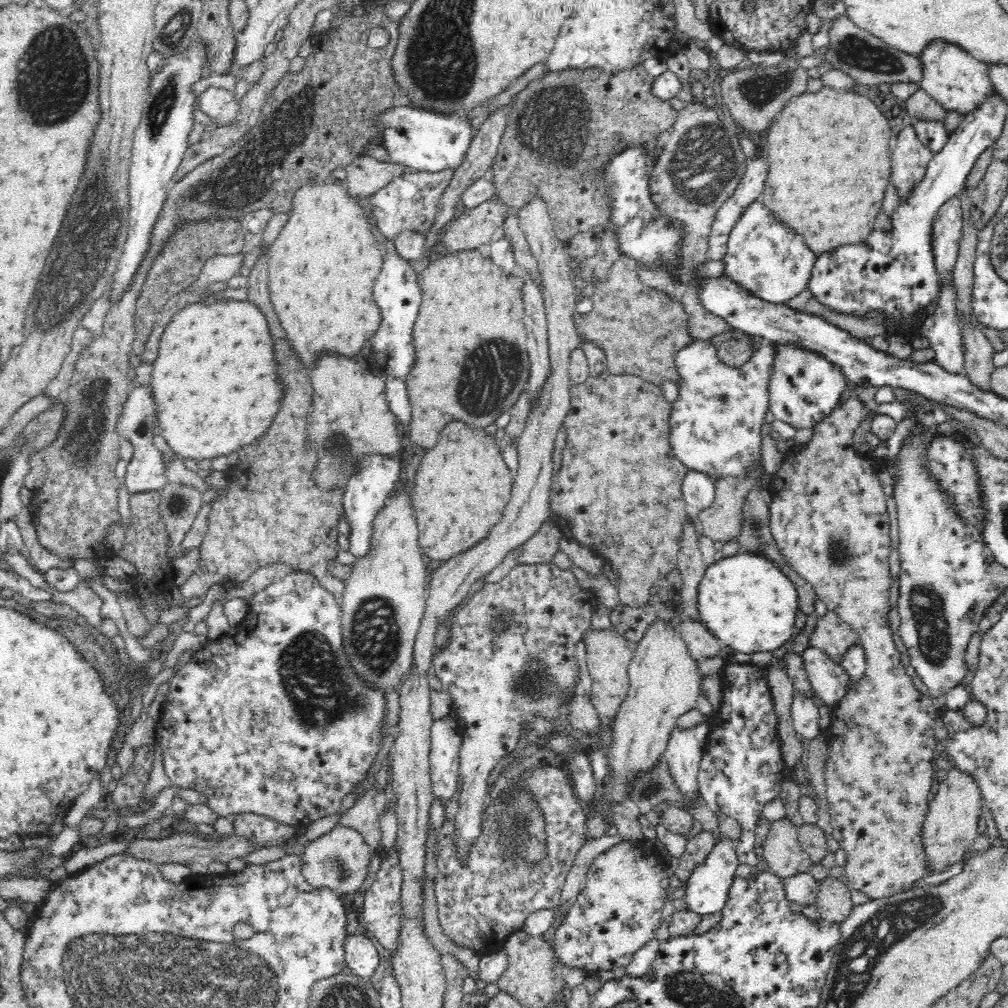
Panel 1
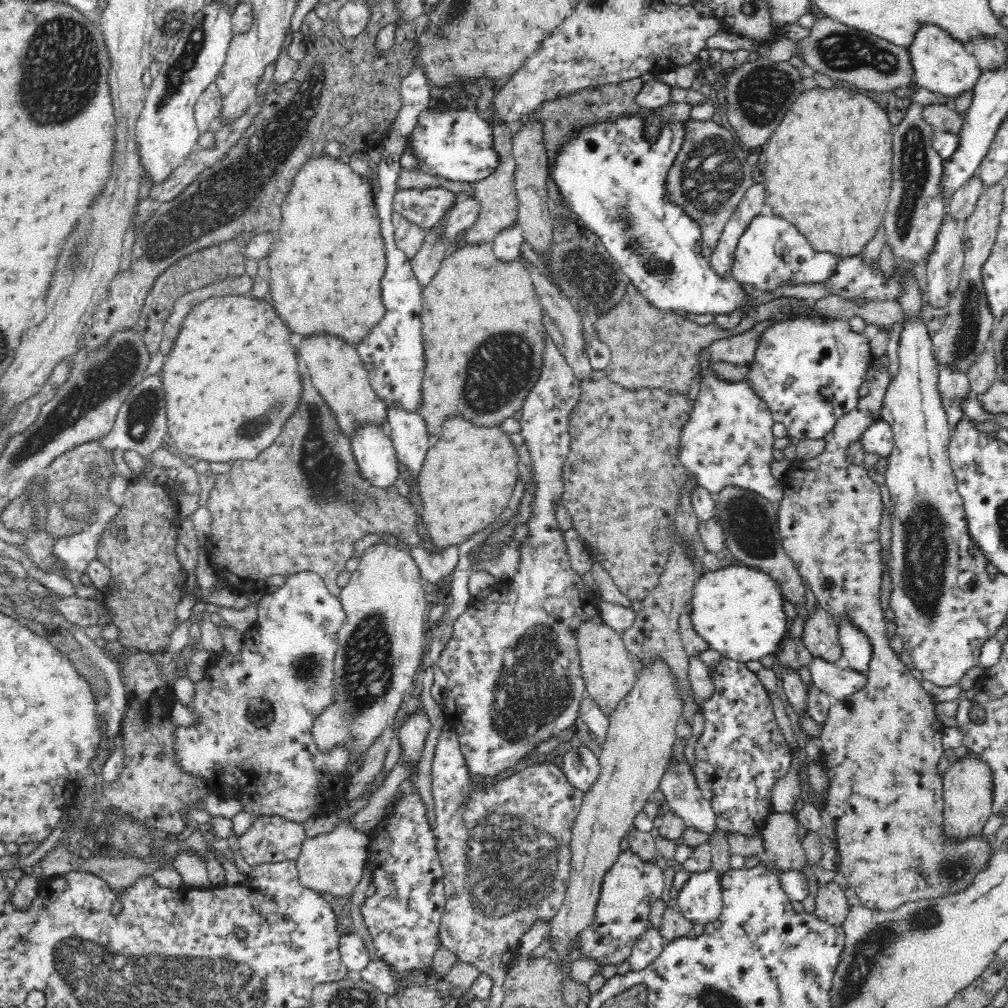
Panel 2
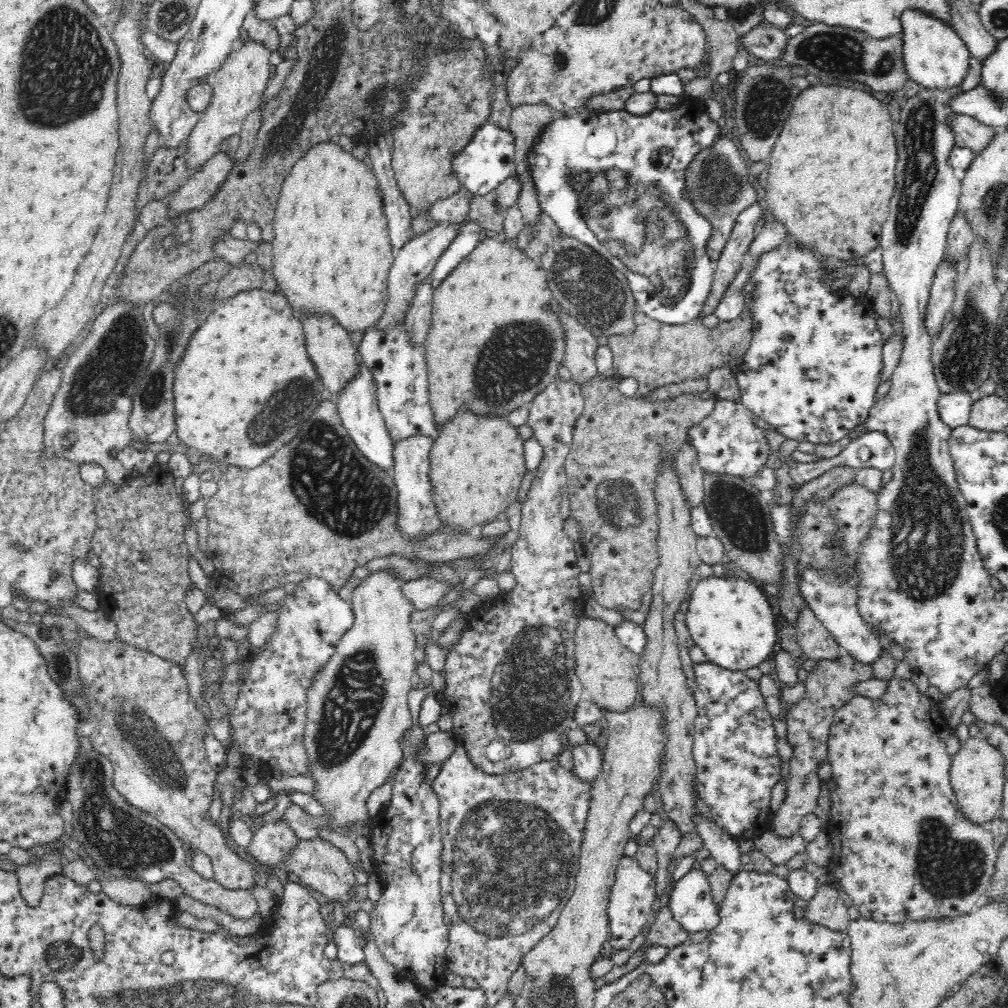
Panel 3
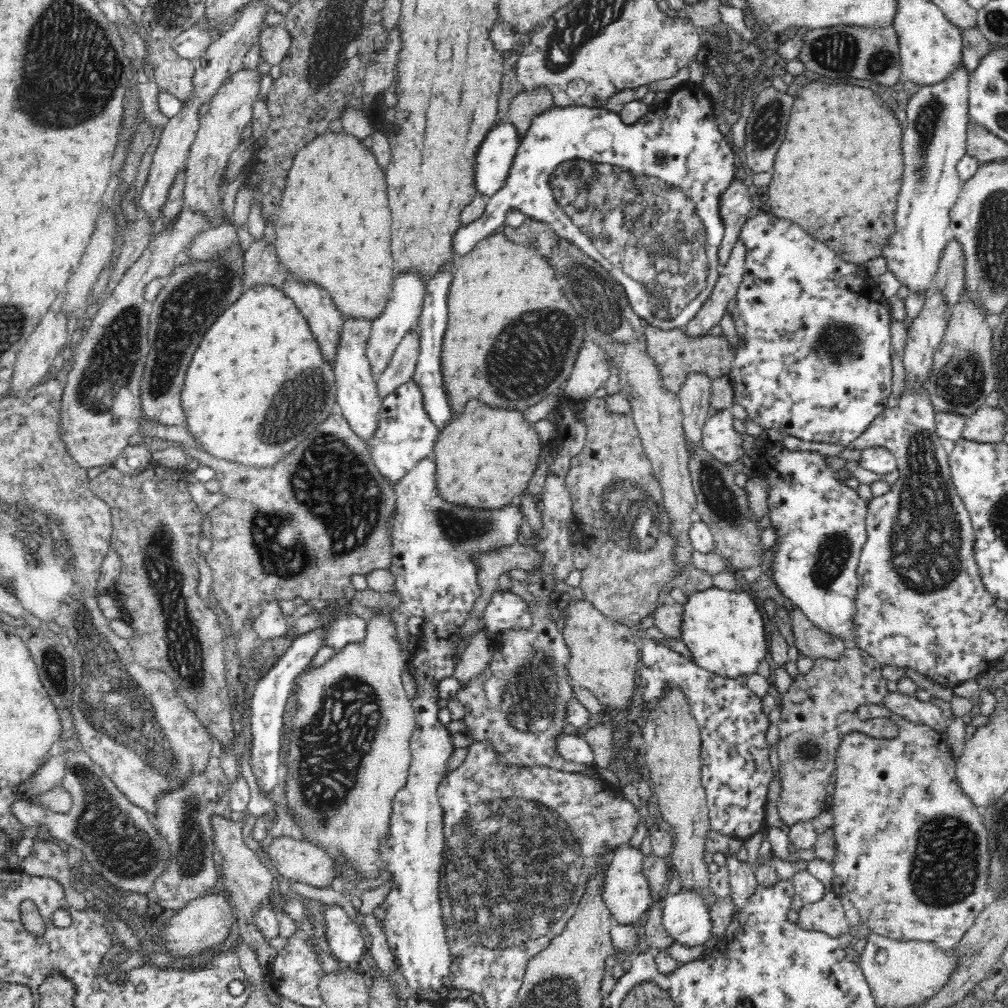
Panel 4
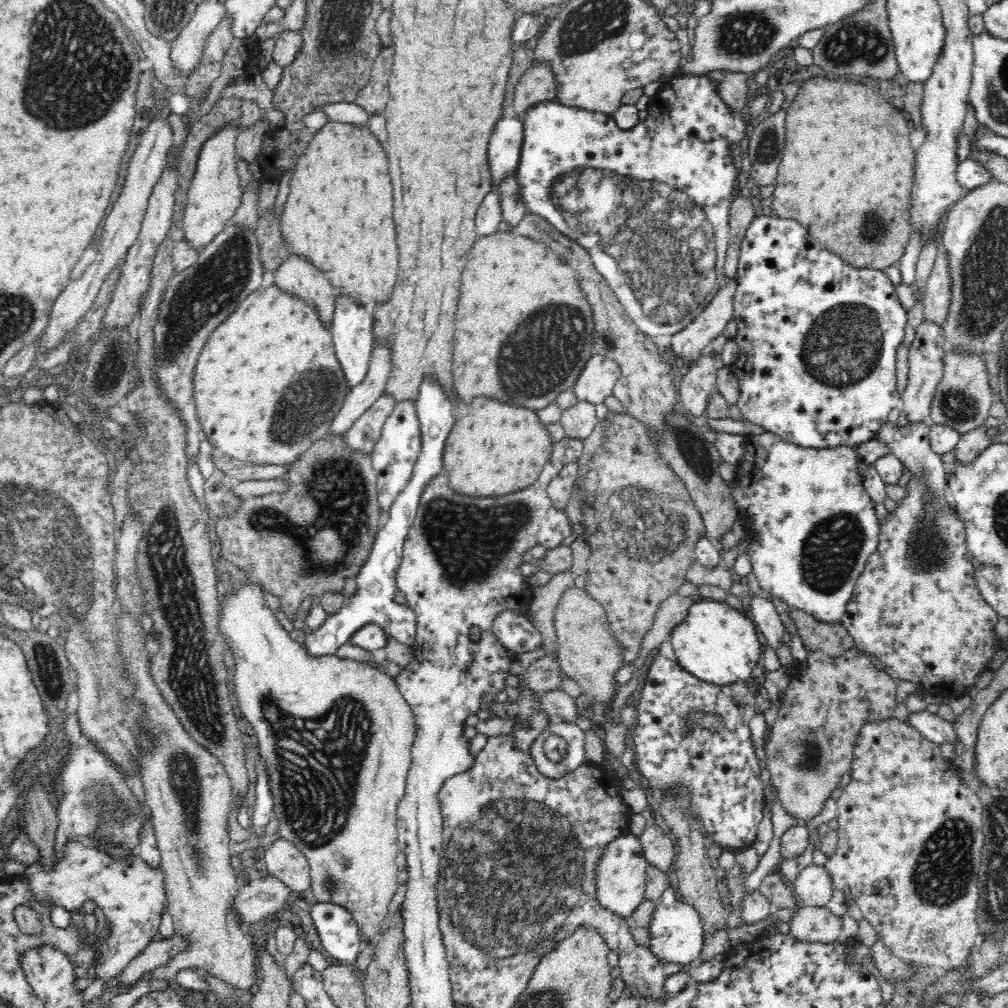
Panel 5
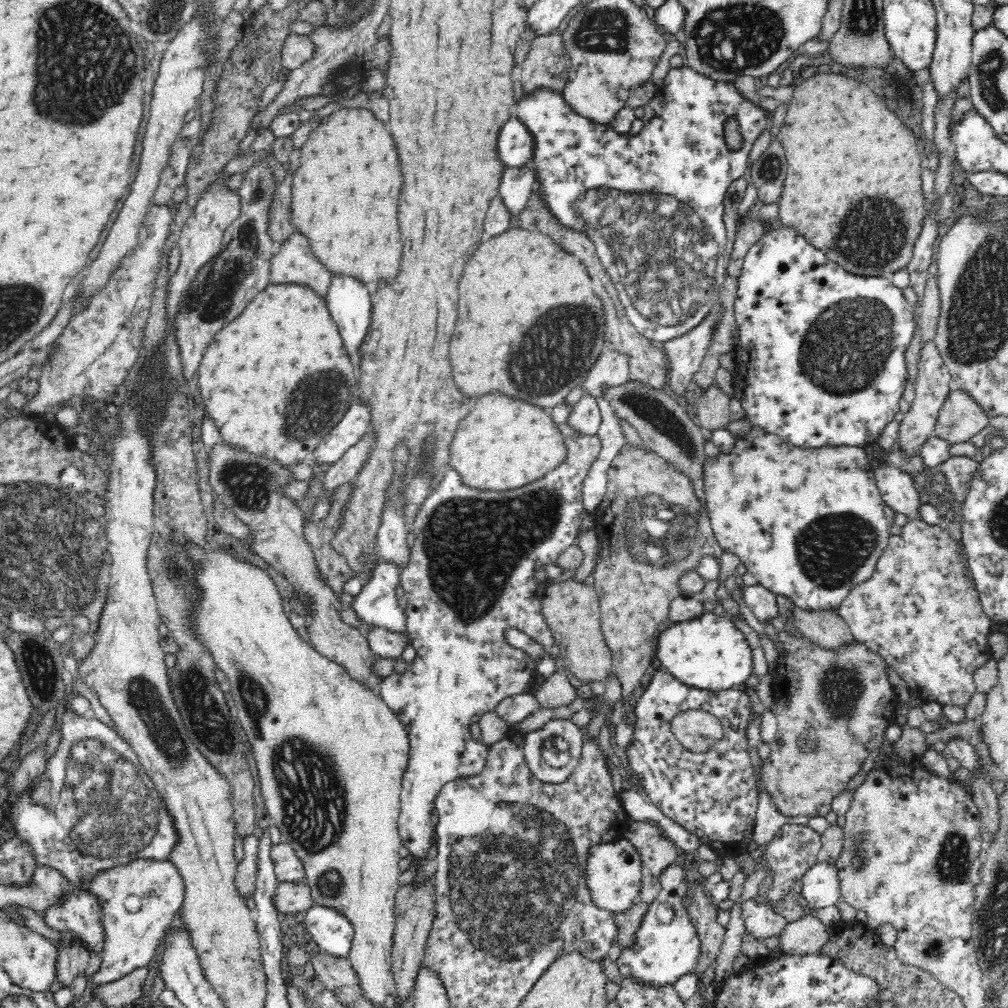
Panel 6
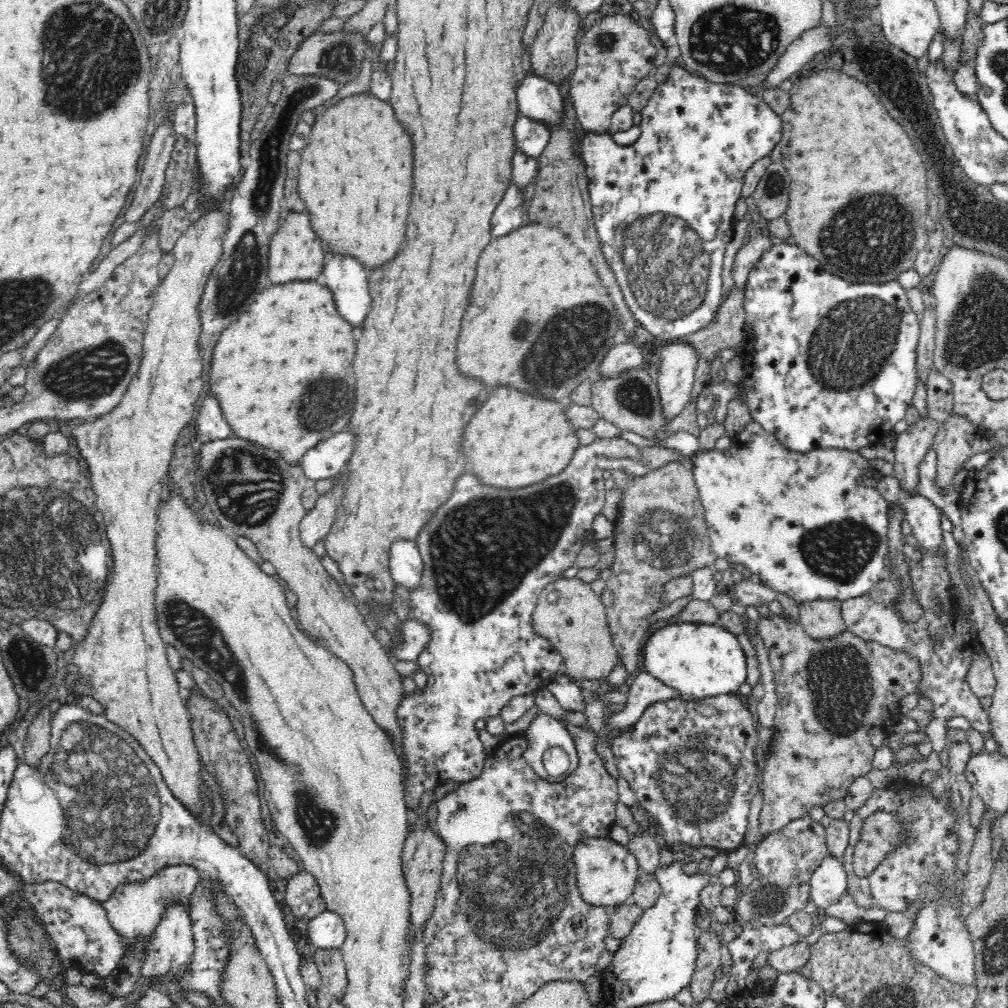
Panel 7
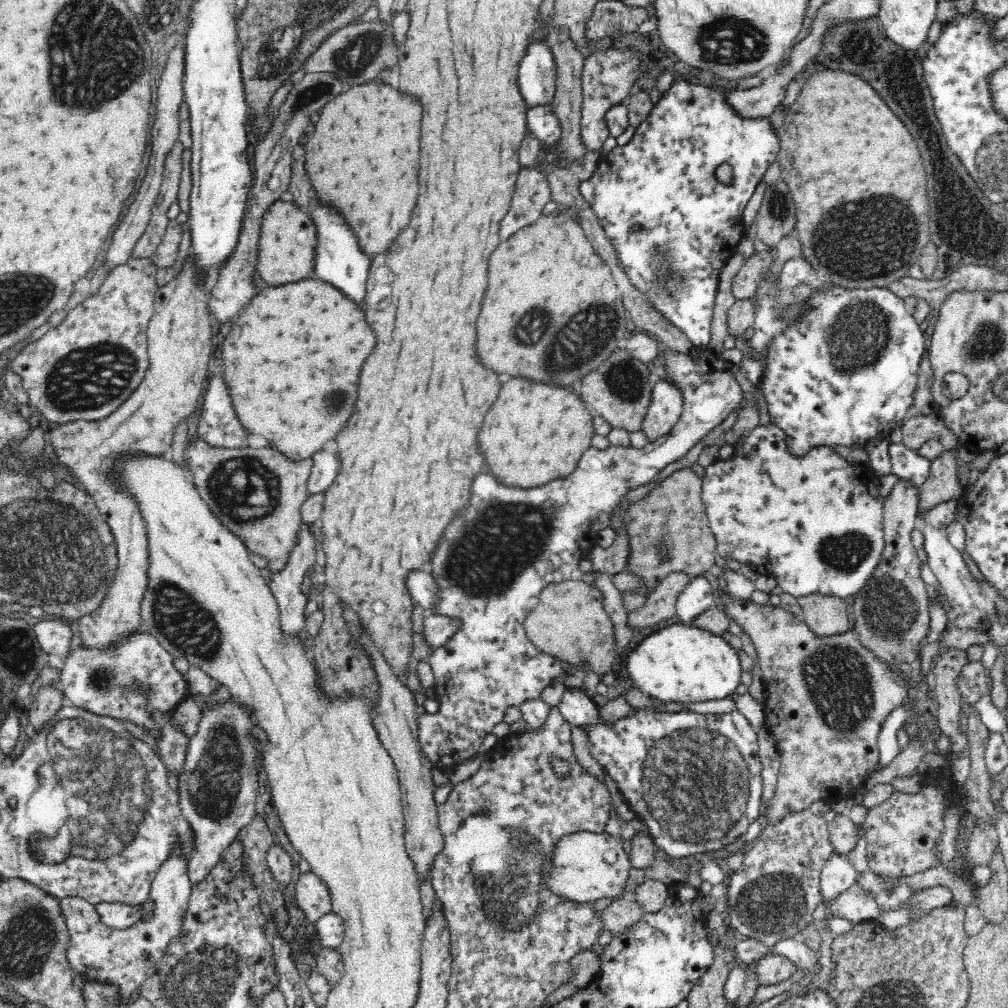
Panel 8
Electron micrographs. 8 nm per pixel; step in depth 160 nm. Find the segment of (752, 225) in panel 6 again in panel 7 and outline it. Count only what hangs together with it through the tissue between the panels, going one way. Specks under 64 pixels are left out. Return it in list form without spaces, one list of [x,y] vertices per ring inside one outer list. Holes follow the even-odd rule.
[[[769,234],[752,236],[736,253],[731,276],[736,283],[736,287],[744,290],[745,280],[748,271],[753,268],[753,264],[760,258],[760,255],[770,248],[773,238]]]

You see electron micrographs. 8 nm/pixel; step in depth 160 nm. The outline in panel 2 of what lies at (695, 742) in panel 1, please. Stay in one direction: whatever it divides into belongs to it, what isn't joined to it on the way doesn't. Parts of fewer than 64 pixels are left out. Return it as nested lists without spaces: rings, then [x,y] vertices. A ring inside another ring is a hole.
[[[673,753],[665,770],[660,788],[669,810],[680,815],[686,821],[686,826],[707,835],[712,834],[716,826],[715,813],[698,787],[690,762],[684,755],[678,757]]]

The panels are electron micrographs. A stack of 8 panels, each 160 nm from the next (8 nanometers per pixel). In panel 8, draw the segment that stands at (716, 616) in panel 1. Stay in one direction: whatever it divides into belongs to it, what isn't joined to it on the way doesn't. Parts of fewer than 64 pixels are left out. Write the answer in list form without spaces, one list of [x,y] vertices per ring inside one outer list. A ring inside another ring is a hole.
[[[673,623],[642,639],[626,658],[634,688],[664,702],[704,702],[726,699],[740,684],[739,652],[724,635],[690,624]]]

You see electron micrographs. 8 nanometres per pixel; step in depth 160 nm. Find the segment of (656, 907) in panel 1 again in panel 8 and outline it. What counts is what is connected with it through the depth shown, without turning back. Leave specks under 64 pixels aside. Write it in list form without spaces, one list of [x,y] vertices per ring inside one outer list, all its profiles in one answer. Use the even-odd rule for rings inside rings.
[[[576,832],[562,840],[555,853],[550,888],[576,903],[592,905],[598,900],[618,900],[626,892],[632,862],[624,850],[623,839],[610,834]]]

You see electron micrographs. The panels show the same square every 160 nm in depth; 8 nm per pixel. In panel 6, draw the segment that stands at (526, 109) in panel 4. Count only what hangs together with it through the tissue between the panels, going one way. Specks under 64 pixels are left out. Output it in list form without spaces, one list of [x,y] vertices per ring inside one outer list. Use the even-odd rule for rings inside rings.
[[[552,32],[534,38],[532,50],[520,64],[522,66],[520,84],[524,96],[543,89],[561,93],[569,67],[569,58],[565,54],[559,33]]]

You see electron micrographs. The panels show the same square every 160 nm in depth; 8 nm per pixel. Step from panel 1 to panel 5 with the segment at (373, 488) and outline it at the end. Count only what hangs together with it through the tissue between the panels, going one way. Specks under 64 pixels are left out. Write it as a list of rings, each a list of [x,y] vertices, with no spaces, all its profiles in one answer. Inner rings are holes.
[[[338,295],[333,324],[332,338],[334,338],[334,352],[336,352],[336,358],[338,358],[340,366],[342,366],[346,386],[350,390],[358,386],[366,378],[372,356],[372,348],[376,344],[376,320],[366,310],[353,304],[352,300]]]

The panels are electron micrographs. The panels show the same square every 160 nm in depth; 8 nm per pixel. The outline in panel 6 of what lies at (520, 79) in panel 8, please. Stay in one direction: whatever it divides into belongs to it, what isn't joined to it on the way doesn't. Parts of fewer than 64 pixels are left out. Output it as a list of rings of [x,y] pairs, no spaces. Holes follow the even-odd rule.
[[[687,65],[670,69],[663,82],[664,84],[658,86],[654,98],[645,107],[645,124],[638,134],[630,134],[630,132],[619,133],[610,124],[595,123],[592,119],[586,118],[572,110],[561,93],[554,93],[546,89],[538,90],[532,95],[523,96],[513,109],[514,114],[526,125],[529,134],[533,138],[532,158],[529,162],[533,169],[533,192],[536,192],[543,199],[545,206],[553,218],[557,220],[558,224],[562,224],[566,228],[580,226],[581,230],[586,232],[591,238],[604,270],[608,272],[608,276],[612,278],[612,282],[614,282],[614,286],[618,290],[618,299],[622,302],[622,307],[625,308],[626,316],[633,328],[640,333],[640,336],[657,341],[666,341],[690,332],[717,305],[719,292],[722,286],[724,286],[727,276],[726,270],[730,260],[730,257],[727,255],[729,246],[726,244],[728,238],[726,237],[726,226],[724,225],[724,203],[722,201],[724,196],[726,196],[726,192],[728,192],[729,185],[734,180],[742,176],[748,177],[748,155],[758,136],[766,128],[770,128],[771,117],[771,114],[766,110],[744,98],[734,83],[708,78]],[[730,117],[736,118],[738,126],[742,131],[743,145],[738,150],[728,148],[724,138],[724,124]]]

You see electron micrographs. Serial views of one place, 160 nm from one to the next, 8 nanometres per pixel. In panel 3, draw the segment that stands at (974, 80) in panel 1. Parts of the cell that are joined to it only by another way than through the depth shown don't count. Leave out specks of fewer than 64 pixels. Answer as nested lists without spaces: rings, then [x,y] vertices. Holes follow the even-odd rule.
[[[907,11],[902,15],[904,32],[902,34],[903,40],[903,61],[908,71],[909,78],[917,82],[922,88],[928,88],[937,91],[954,90],[960,88],[960,84],[967,78],[968,72],[971,68],[971,52],[965,45],[965,42],[959,37],[959,34],[953,29],[951,25],[944,24],[941,20],[933,16],[925,15],[920,11]]]

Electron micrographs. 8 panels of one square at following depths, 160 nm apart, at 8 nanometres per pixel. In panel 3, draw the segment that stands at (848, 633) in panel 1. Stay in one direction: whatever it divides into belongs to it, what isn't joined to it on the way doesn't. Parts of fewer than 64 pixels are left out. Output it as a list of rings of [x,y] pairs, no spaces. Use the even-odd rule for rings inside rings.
[[[808,606],[796,620],[796,638],[806,658],[823,661],[838,659],[843,655],[841,646],[832,633]]]

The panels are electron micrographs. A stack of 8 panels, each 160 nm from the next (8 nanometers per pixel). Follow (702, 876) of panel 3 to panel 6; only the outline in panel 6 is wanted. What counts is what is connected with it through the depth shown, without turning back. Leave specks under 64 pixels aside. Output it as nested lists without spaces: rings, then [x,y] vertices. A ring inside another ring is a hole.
[[[677,862],[668,866],[658,877],[662,883],[662,890],[658,898],[649,904],[649,910],[636,932],[636,944],[632,948],[622,949],[616,964],[621,979],[626,975],[634,975],[636,979],[648,983],[672,985],[683,974],[694,971],[701,953],[701,942],[698,931],[684,908],[687,876],[684,876],[683,867]]]

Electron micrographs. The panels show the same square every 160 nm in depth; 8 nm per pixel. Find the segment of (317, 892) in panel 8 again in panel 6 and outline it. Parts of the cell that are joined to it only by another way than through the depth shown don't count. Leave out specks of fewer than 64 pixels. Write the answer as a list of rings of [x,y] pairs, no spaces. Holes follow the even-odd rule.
[[[278,881],[273,896],[272,903],[278,916],[304,914],[314,904],[306,882],[296,884]]]

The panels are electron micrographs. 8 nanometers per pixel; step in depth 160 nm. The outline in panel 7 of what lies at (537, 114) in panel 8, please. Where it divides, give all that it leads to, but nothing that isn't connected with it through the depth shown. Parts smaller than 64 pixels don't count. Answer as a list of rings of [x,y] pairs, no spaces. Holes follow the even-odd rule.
[[[519,115],[512,127],[514,147],[521,155],[538,158],[545,149],[550,131],[535,120]]]

